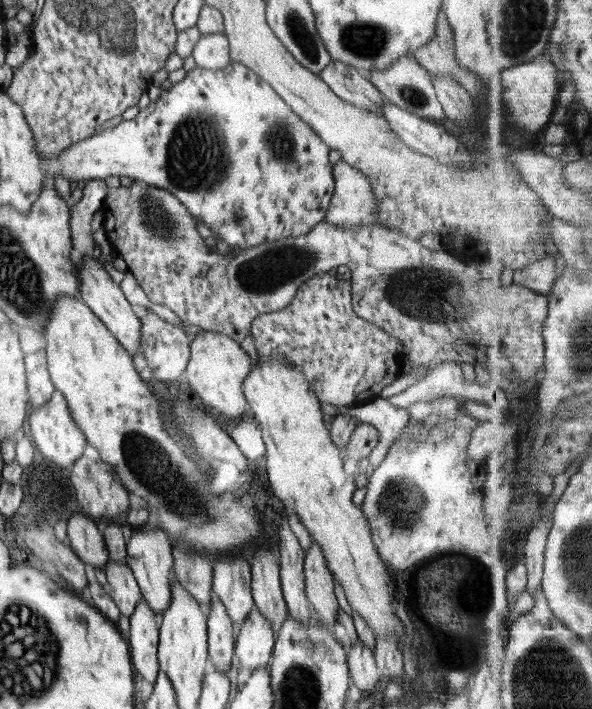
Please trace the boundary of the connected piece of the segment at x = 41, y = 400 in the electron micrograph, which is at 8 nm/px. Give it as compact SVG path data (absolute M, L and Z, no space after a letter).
M38 350L34 354L25 356L25 372L30 407L42 406L56 391L47 369L45 350Z

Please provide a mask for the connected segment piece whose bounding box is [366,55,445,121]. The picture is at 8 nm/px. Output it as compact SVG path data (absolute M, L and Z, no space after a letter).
M404 55L402 58L394 60L388 68L372 70L371 73L366 75L385 100L392 102L392 104L396 104L396 106L400 106L400 108L408 110L412 114L424 116L424 118L433 118L435 121L445 117L442 105L436 98L435 87L431 80L432 74L422 68L416 59Z

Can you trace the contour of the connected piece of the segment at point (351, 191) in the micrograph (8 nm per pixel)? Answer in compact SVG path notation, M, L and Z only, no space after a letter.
M341 159L333 165L333 177L335 188L325 220L340 228L378 222L376 194L366 176Z

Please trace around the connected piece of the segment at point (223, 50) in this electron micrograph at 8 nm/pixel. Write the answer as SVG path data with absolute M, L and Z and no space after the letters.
M223 32L201 35L198 42L194 44L191 55L196 67L210 70L223 69L232 61L228 38Z

